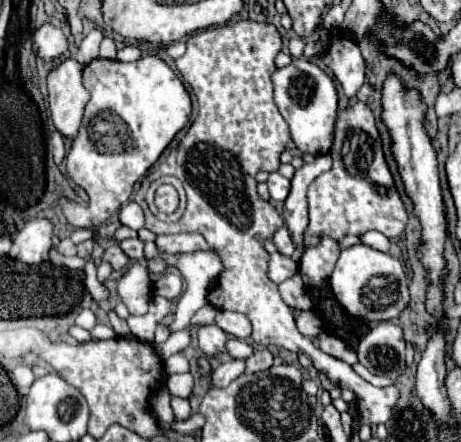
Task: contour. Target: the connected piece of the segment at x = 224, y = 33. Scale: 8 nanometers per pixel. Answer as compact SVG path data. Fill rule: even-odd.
M239 20L239 22L229 22L223 26L213 26L201 32L195 32L193 36L189 36L187 40L187 50L181 58L177 58L177 68L181 72L181 76L191 84L193 94L197 98L199 104L199 116L193 120L187 136L179 142L177 150L173 150L167 160L153 170L151 174L147 174L147 178L141 184L141 190L135 196L135 202L145 210L145 228L149 228L155 234L181 234L181 232L195 232L201 234L211 248L221 256L225 272L219 276L217 286L209 292L209 304L215 306L217 310L233 310L233 312L241 312L249 318L253 332L251 332L251 340L257 346L267 348L277 346L277 348L285 348L297 354L305 354L311 358L313 366L327 374L329 380L339 386L339 388L347 388L357 396L357 402L361 404L361 418L367 424L383 424L389 420L393 406L397 404L399 398L399 390L395 386L385 386L385 388L377 388L373 384L369 384L367 380L363 380L361 376L357 376L353 372L353 368L329 354L323 354L313 342L311 338L303 336L297 330L295 318L291 308L281 300L277 284L273 284L267 278L267 264L269 264L269 254L263 250L265 240L269 240L277 228L283 226L283 218L281 214L265 200L259 198L257 194L257 182L255 182L255 174L259 170L277 170L277 162L279 156L283 152L283 148L287 146L287 142L291 140L289 136L289 126L283 120L283 116L279 114L275 102L273 102L273 84L271 84L271 74L275 72L275 56L281 52L281 34L277 32L277 28L269 22L255 22L255 20ZM163 174L171 174L171 176L179 176L185 192L187 192L187 210L183 214L183 218L175 224L165 224L159 222L149 208L143 204L143 194L149 188L149 184L153 180L157 180Z

